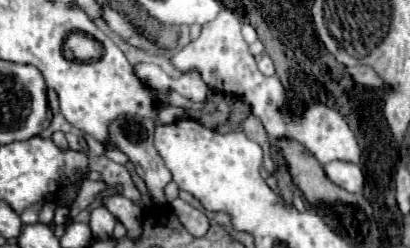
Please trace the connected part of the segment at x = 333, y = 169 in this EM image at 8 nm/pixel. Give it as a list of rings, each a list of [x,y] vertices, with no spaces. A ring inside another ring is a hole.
[[[330,162],[330,164],[324,164],[324,172],[334,184],[338,184],[348,192],[362,192],[364,188],[364,174],[356,164]]]

